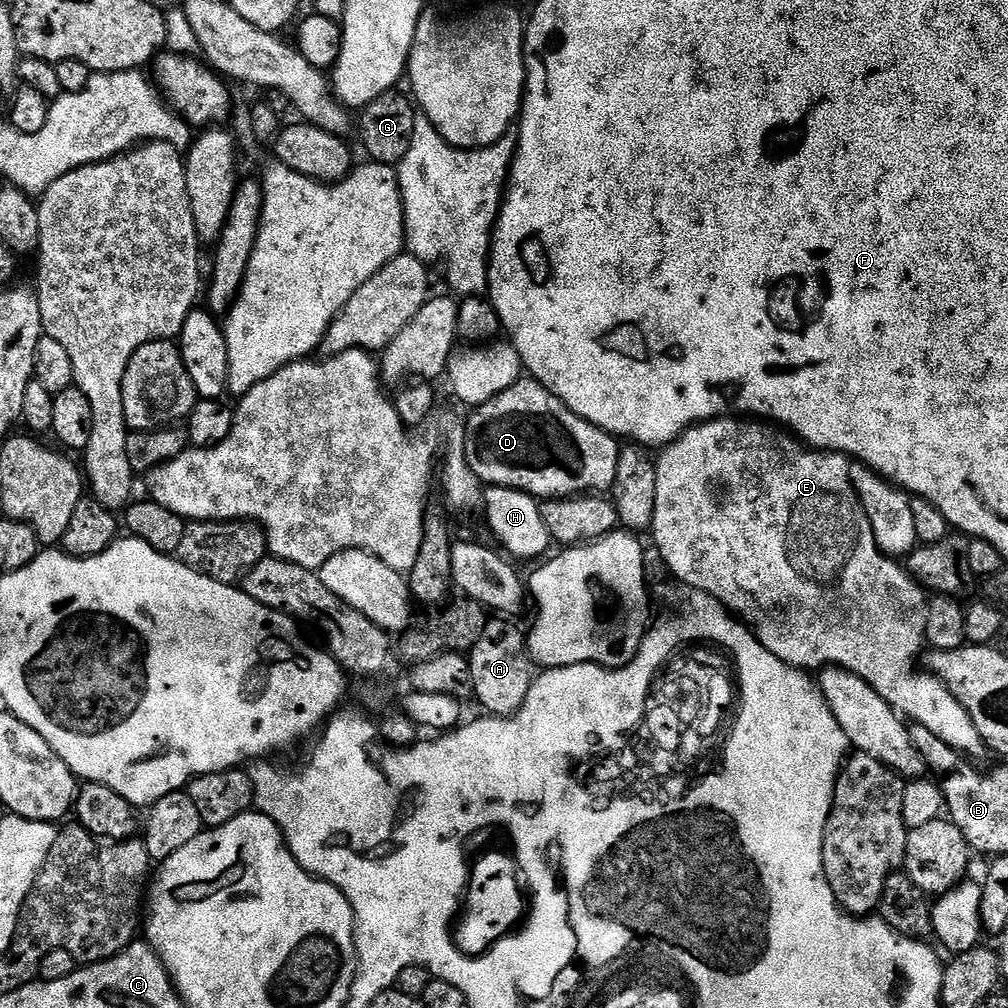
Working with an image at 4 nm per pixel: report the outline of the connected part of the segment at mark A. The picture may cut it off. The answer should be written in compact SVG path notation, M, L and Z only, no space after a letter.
M508 618L489 619L488 625L482 630L478 642L472 651L467 653L470 666L470 678L474 682L472 691L475 703L480 703L485 708L488 716L515 716L516 711L526 702L526 694L530 694L530 686L534 679L534 661L530 655L525 629L520 629L519 623Z

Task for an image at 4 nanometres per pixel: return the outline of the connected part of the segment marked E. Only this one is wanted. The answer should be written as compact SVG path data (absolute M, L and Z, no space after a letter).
M732 414L721 416L719 420L706 420L693 424L691 428L685 430L683 436L679 436L675 442L667 445L659 455L660 454L661 456L658 456L658 459L655 461L656 473L658 474L658 502L654 506L654 522L650 529L650 537L652 536L653 542L656 543L656 548L660 551L660 556L664 559L665 566L681 580L679 582L681 585L690 588L697 588L698 590L702 590L706 594L713 596L716 601L719 604L724 605L724 607L727 608L741 624L744 624L755 634L756 640L762 642L762 646L766 646L766 650L770 650L770 654L774 654L774 658L786 662L792 668L799 668L801 670L813 670L812 668L816 668L815 670L823 670L829 666L844 668L848 672L853 672L858 678L862 678L872 689L875 690L876 693L878 693L878 695L881 696L883 700L886 701L886 703L892 705L897 712L907 717L912 724L926 726L926 730L930 730L930 734L934 734L934 738L946 742L951 748L955 748L957 752L961 752L963 756L977 758L976 756L989 755L990 749L988 745L984 743L982 734L978 734L978 726L974 726L970 714L956 701L954 694L950 694L948 687L946 687L937 676L931 674L923 674L924 676L920 676L919 670L916 669L916 659L919 658L920 651L925 651L926 648L924 635L926 634L926 614L928 613L929 597L926 595L925 589L920 587L919 582L910 575L907 567L905 567L903 563L897 562L893 557L887 556L878 546L878 542L874 538L874 526L870 526L870 518L866 514L866 510L862 506L862 502L858 498L858 494L852 485L849 457L842 455L841 452L822 452L819 450L813 450L801 443L795 435L789 434L787 431L781 430L779 427L773 426L771 423L765 422L763 419L737 418Z

